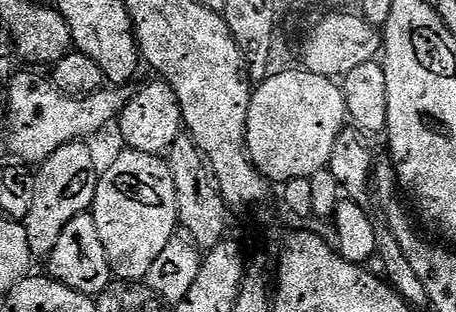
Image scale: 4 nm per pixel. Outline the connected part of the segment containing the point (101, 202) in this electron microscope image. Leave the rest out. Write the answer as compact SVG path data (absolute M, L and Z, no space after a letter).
M123 148L122 154L111 163L105 170L101 170L98 178L98 186L94 189L94 203L92 206L92 216L96 223L96 231L100 231L100 243L104 243L104 255L108 255L108 263L110 264L110 272L115 278L118 277L122 281L138 281L147 276L152 267L152 263L156 263L156 255L160 255L160 251L164 251L164 247L168 247L170 242L175 240L174 221L176 225L176 214L178 211L178 196L174 187L174 175L169 164L162 162L161 156L153 153L145 153L144 151L136 151L135 149Z

